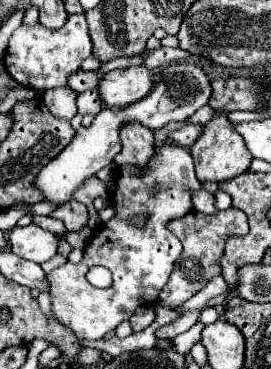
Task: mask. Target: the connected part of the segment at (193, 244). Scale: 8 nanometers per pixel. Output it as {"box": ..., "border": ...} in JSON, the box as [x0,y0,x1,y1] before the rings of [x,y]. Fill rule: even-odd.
{"box":[158,207,248,309],"border":[[[230,207],[226,211],[218,211],[216,215],[204,215],[200,211],[192,211],[190,215],[184,215],[182,219],[170,221],[168,229],[182,241],[184,251],[182,251],[178,263],[174,265],[174,271],[172,271],[164,291],[160,293],[158,305],[176,309],[182,303],[186,303],[192,295],[196,295],[202,287],[206,287],[206,283],[212,277],[222,275],[220,259],[224,253],[224,245],[234,235],[246,235],[248,219],[246,219],[246,213],[236,207]]]}

